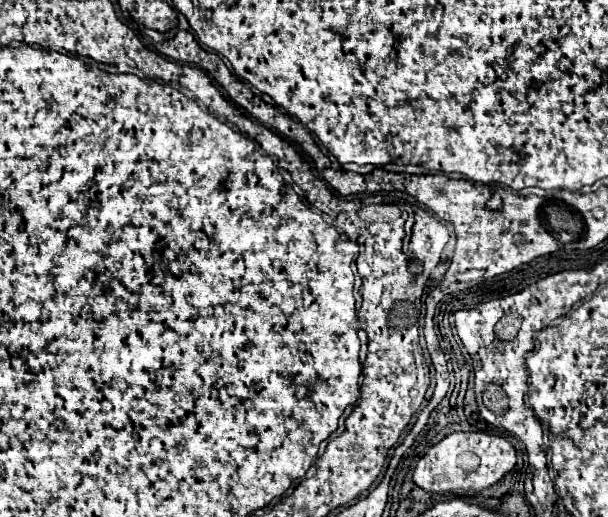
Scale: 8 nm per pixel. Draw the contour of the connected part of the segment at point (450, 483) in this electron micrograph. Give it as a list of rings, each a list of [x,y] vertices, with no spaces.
[[[454,432],[442,438],[418,460],[414,470],[414,482],[422,490],[438,494],[480,492],[504,478],[514,468],[514,464],[516,450],[508,440],[486,432]]]

